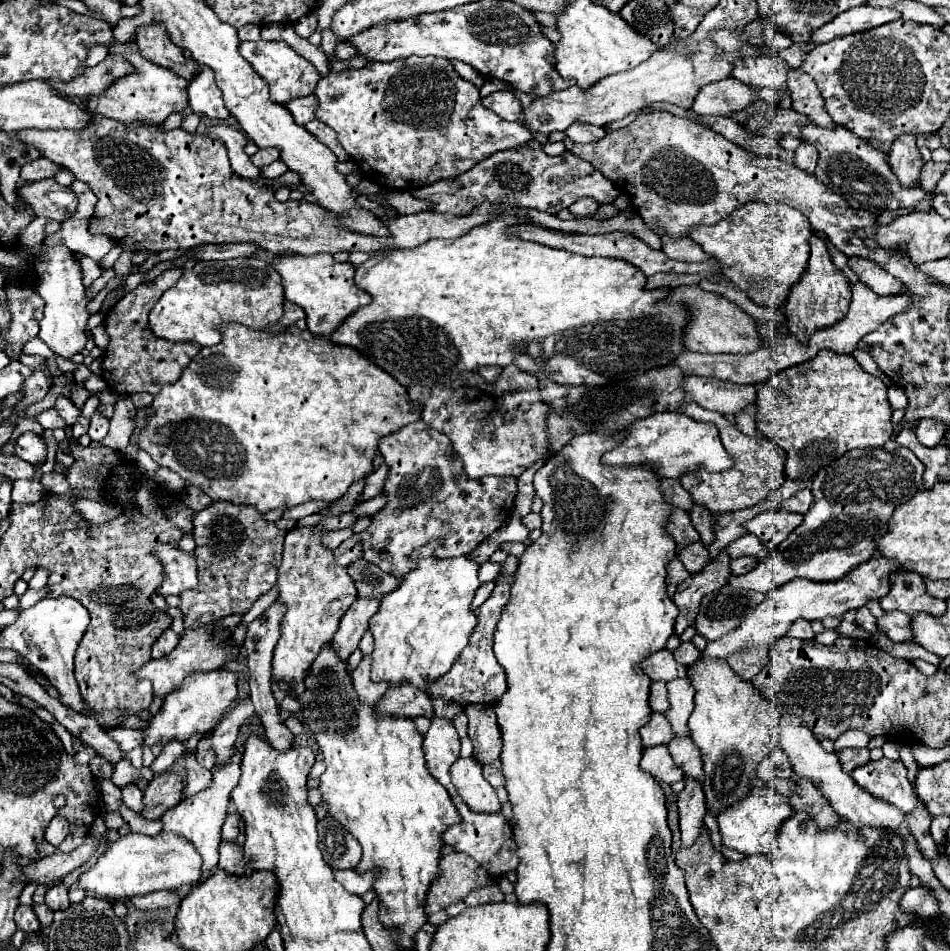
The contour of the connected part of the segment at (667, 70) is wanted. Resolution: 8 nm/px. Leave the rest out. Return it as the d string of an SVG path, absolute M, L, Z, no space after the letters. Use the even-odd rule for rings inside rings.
M716 30L710 34L708 40L702 40L702 42L696 42L692 38L682 38L682 42L686 44L682 52L680 50L656 52L652 58L648 58L640 66L614 76L606 76L604 80L594 84L590 90L580 90L578 86L570 86L566 90L552 92L544 98L532 100L528 108L522 108L520 124L526 126L532 134L548 136L552 132L564 132L576 120L604 126L608 122L622 120L626 114L638 112L644 106L650 106L654 102L668 102L684 110L690 110L702 86L730 76L732 60L738 58L738 50L742 50L744 46L744 42L740 40L740 34L742 30L734 30L734 32ZM716 48L724 50L722 58L714 58Z

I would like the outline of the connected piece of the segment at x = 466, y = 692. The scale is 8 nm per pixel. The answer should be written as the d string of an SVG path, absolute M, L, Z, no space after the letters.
M500 576L496 578L496 588L490 594L490 598L474 612L478 616L478 626L470 636L470 644L462 650L462 654L456 658L456 662L452 664L452 668L448 670L448 674L444 674L440 680L436 680L428 694L432 698L444 698L450 702L458 702L460 706L466 704L494 704L500 700L500 696L506 692L506 676L502 672L502 666L498 664L498 660L494 658L492 652L492 634L494 628L498 624L498 618L502 614L502 608L508 604L510 600L510 588L512 588L514 576Z

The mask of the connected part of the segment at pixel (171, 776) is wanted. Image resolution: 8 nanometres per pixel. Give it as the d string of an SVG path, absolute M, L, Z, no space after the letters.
M174 772L156 774L144 790L142 816L146 820L158 820L166 810L174 808L182 800L182 778Z

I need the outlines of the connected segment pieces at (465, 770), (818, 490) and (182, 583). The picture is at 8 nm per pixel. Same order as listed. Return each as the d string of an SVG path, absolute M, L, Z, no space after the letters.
M458 758L452 764L452 784L458 790L458 796L474 812L498 812L500 802L494 794L494 788L484 780L482 766L474 758Z
M896 440L886 442L882 448L846 452L814 476L810 488L814 504L804 514L802 524L790 532L778 550L760 560L752 572L732 576L730 586L768 594L774 586L782 586L792 578L810 578L816 582L840 580L852 568L874 556L876 536L888 532L886 522L896 506L924 490L922 474L924 464L912 454L912 450L900 446Z
M158 544L154 548L154 556L158 556L164 566L164 582L158 586L158 594L170 596L196 588L196 560L192 554L172 544Z

